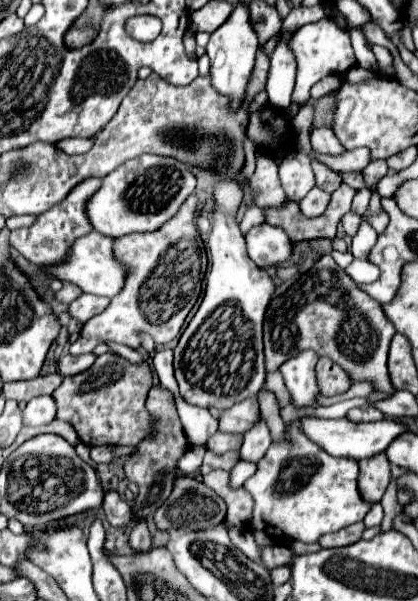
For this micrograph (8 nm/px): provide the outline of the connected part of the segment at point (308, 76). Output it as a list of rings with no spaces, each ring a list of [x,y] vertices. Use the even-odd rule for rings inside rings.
[[[331,17],[303,25],[301,31],[297,31],[293,35],[291,49],[297,59],[297,83],[295,83],[295,91],[293,91],[293,101],[297,101],[301,105],[309,99],[309,91],[317,81],[321,81],[327,75],[341,75],[341,73],[349,71],[351,67],[355,67],[355,63],[357,63],[351,41],[349,41],[349,33],[343,31],[339,27],[339,23]]]

